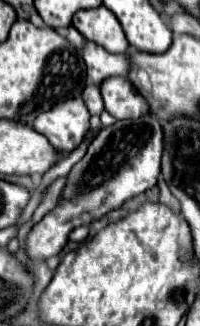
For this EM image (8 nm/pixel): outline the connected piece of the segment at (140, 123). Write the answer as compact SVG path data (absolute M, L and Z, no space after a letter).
M140 116L138 120L120 120L100 130L94 142L88 146L86 156L72 166L66 186L62 190L60 204L50 210L28 234L26 252L30 258L50 258L60 254L68 242L68 234L92 220L102 218L114 208L120 208L126 200L142 194L158 182L162 158L162 126L152 116Z

